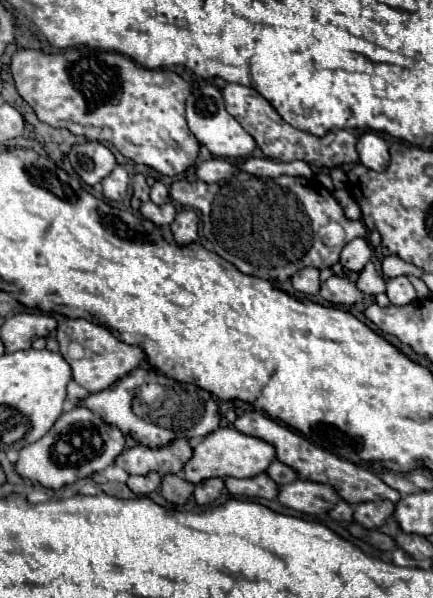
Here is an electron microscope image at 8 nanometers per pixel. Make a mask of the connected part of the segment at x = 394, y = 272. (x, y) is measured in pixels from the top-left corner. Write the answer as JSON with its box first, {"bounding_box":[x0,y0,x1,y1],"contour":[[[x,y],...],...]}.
{"bounding_box":[380,256,416,278],"contour":[[[386,256],[386,258],[380,262],[380,268],[382,268],[382,274],[388,276],[388,278],[414,276],[414,274],[416,274],[416,268],[410,266],[408,262],[400,260],[398,256]]]}

